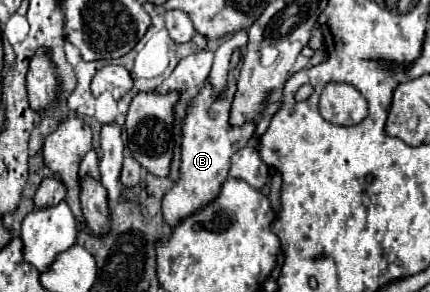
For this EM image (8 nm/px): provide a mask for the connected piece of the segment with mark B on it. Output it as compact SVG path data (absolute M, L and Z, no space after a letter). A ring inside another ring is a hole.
M235 49L231 55L231 67L229 67L225 91L217 93L213 89L211 81L207 79L205 87L197 93L197 97L193 97L193 101L187 107L187 115L185 115L183 127L181 127L179 181L163 197L163 217L169 225L175 225L177 221L181 221L181 217L185 217L185 213L193 213L193 209L201 209L201 205L205 205L205 201L211 201L213 197L217 197L221 183L227 179L227 173L229 173L231 155L235 153L235 149L245 147L255 133L257 119L247 121L241 127L233 127L229 123L231 103L233 103L233 95L237 89L235 67L241 63L241 57L243 57L241 49Z

